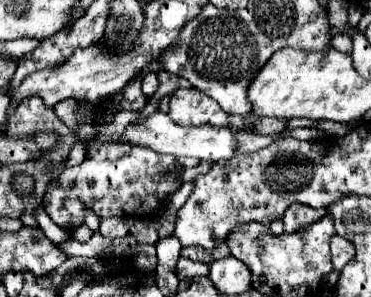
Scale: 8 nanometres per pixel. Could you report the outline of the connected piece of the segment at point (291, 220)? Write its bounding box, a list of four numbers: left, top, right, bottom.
[285,204,325,234]

